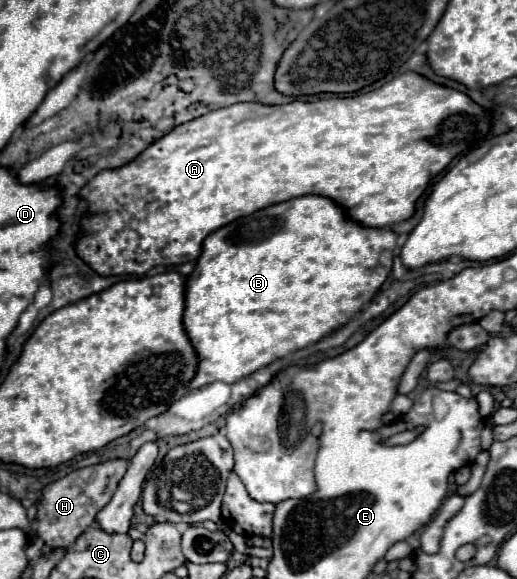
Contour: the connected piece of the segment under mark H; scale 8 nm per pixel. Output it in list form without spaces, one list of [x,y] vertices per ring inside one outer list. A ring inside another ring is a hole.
[[[109,460],[97,466],[73,470],[65,478],[59,478],[57,482],[45,486],[39,498],[41,508],[37,510],[39,526],[35,530],[35,536],[41,538],[51,550],[69,548],[75,538],[95,522],[95,514],[111,500],[117,482],[127,472],[127,464],[127,460]]]

